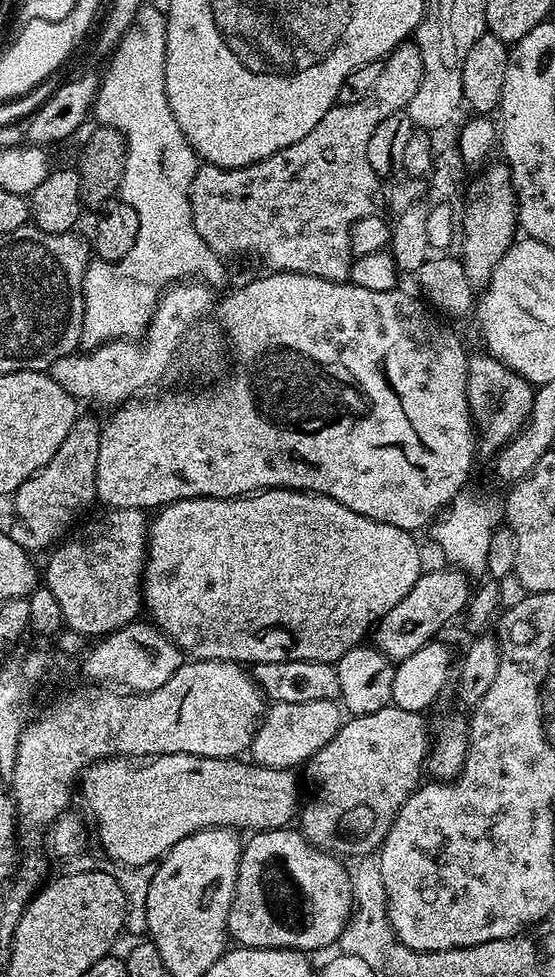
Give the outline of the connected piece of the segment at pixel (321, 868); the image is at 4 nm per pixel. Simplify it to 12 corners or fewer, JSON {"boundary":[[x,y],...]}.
{"boundary":[[292,826],[243,841],[228,935],[313,954],[352,876]]}

